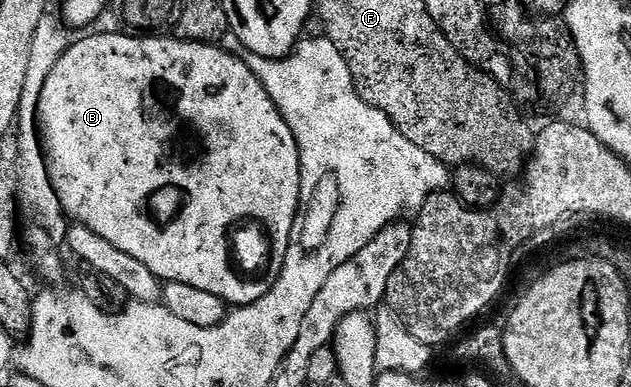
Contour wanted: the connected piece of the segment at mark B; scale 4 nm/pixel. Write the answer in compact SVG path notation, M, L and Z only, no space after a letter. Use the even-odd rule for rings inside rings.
M134 33L125 34L87 34L86 39L80 40L79 43L78 40L71 42L65 53L52 65L52 73L48 73L48 81L44 81L44 89L40 93L40 101L38 102L38 133L42 137L42 150L46 156L46 165L52 181L52 189L56 189L56 197L60 197L60 205L63 211L75 224L92 229L92 233L96 233L96 237L104 237L104 241L108 241L111 245L116 245L116 249L121 249L123 253L128 253L128 257L136 257L136 261L141 261L142 264L148 265L148 269L152 269L152 273L159 281L192 285L195 289L204 289L204 293L212 293L216 297L223 299L228 305L249 305L254 303L261 295L270 290L270 286L275 281L276 273L281 271L282 262L286 260L286 253L289 251L292 242L296 216L299 214L300 169L298 168L298 146L296 145L296 139L292 137L292 129L288 129L288 125L284 121L282 114L276 109L272 97L268 97L264 85L260 85L256 73L252 73L252 69L248 69L248 65L244 65L244 61L240 61L235 55L229 55L222 50L221 46L214 43L188 43L184 39L173 37L158 39L162 37L139 37ZM165 187L167 213L174 215L182 207L182 216L179 219L166 219L162 223L162 218L165 217L166 211L162 208L161 201L154 194L157 191L164 190Z

